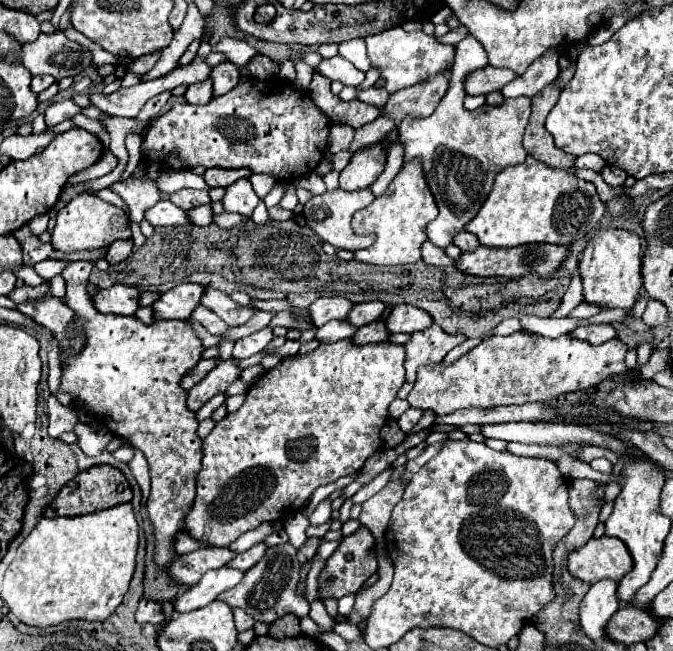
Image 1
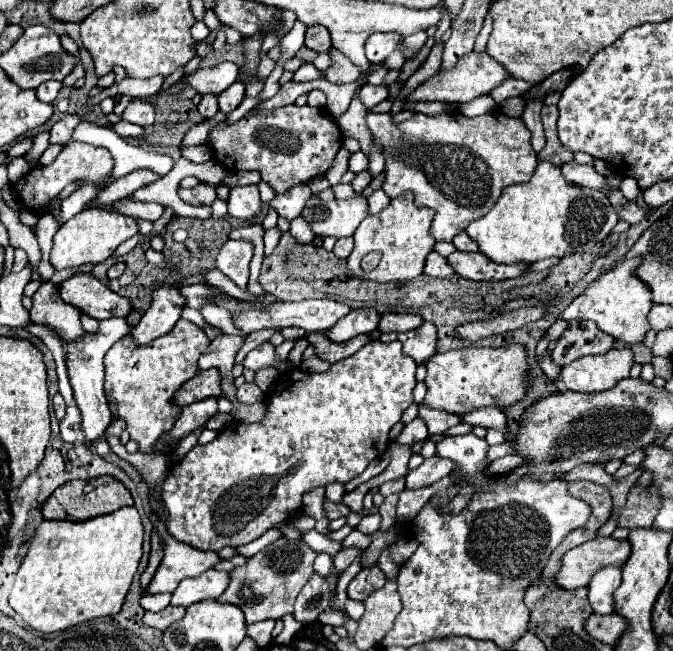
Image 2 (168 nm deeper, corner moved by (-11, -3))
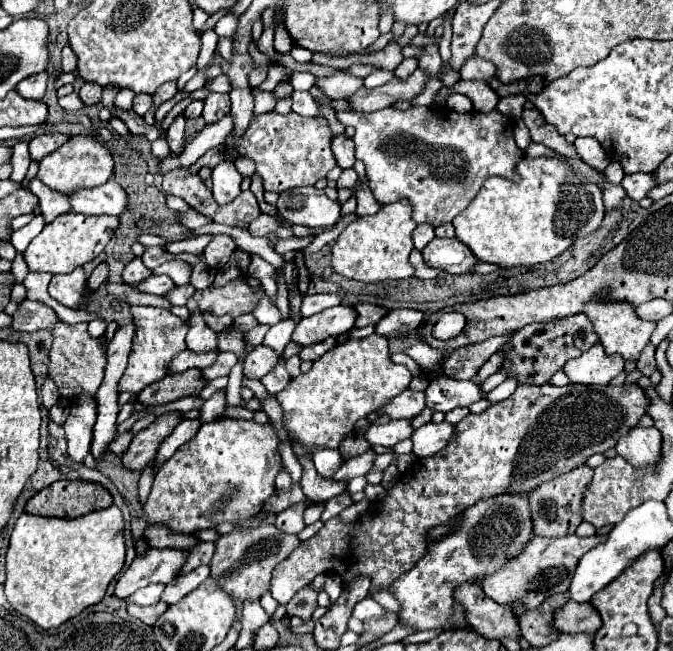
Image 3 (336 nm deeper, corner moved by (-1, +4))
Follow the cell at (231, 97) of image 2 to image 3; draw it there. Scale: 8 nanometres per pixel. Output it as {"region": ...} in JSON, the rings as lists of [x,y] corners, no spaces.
{"region":[[[209,93],[209,97],[205,99],[205,109],[203,109],[203,119],[207,123],[215,123],[219,121],[223,115],[229,113],[229,95],[227,93]]]}

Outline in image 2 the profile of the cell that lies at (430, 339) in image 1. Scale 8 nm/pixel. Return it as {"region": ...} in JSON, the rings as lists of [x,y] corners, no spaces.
{"region":[[[423,322],[419,328],[411,332],[401,332],[397,340],[403,344],[403,354],[411,356],[417,364],[423,364],[435,354],[437,344],[437,332],[433,322]]]}

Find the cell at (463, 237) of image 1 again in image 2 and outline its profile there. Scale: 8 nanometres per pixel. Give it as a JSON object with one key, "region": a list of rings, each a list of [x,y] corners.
{"region":[[[461,232],[461,234],[457,234],[457,236],[453,238],[453,246],[455,246],[457,250],[461,250],[461,252],[477,252],[477,244],[471,242],[471,238],[469,238],[465,232]]]}

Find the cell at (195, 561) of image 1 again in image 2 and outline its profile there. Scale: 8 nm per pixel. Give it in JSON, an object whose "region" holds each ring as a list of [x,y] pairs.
{"region":[[[151,513],[150,520],[161,538],[165,540],[165,556],[145,588],[145,594],[159,594],[159,592],[173,592],[181,580],[185,578],[195,578],[201,572],[213,568],[219,560],[217,552],[199,552],[187,544],[179,544],[175,538],[167,536],[165,524],[157,518],[157,515]]]}

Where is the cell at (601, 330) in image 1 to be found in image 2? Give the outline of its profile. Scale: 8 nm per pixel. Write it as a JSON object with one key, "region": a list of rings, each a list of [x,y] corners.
{"region":[[[569,320],[567,330],[559,336],[551,350],[551,360],[563,368],[581,356],[605,354],[613,348],[613,344],[615,340],[603,334],[597,324],[591,324],[591,320]]]}

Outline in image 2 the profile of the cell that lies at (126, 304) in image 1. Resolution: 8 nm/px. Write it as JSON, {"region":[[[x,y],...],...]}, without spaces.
{"region":[[[89,272],[73,274],[65,282],[61,282],[59,294],[67,304],[75,306],[79,312],[95,320],[107,320],[113,316],[125,318],[131,312],[131,304],[127,298],[101,284]]]}

